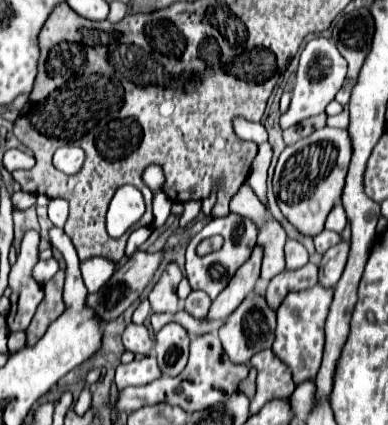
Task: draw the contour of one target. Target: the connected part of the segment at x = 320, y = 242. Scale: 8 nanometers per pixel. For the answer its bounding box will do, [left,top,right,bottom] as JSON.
[315,231,341,255]

